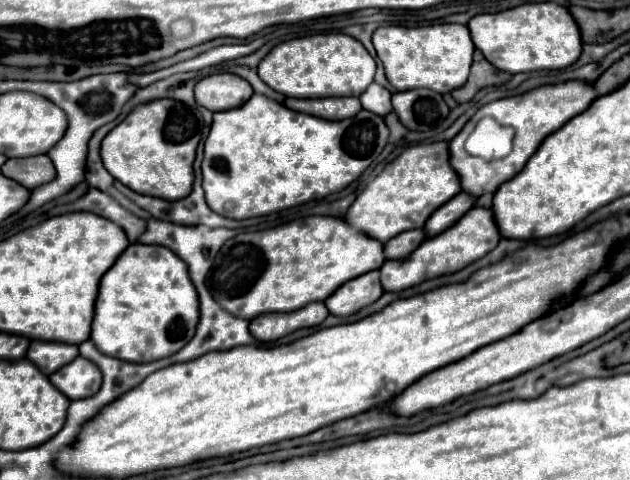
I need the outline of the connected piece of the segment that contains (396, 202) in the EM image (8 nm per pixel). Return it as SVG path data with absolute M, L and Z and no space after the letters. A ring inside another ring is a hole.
M447 142L417 144L403 150L393 162L389 162L381 174L363 188L343 218L361 234L385 244L401 232L423 228L427 218L459 194L459 190L459 178L449 166Z

